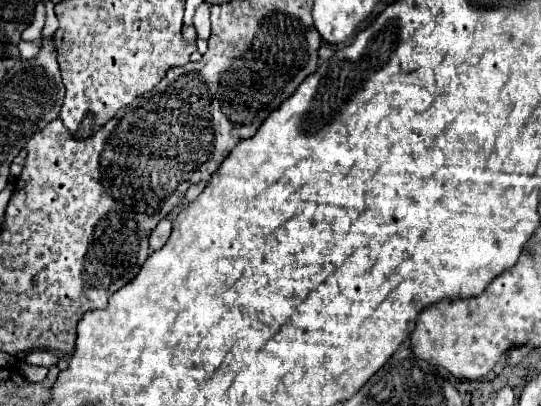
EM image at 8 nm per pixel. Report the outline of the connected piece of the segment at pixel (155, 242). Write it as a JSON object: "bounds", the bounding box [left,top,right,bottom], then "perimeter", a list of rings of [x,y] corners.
{"bounds":[150,218,172,250],"perimeter":[[[164,218],[164,220],[152,230],[152,234],[150,234],[150,248],[152,248],[152,250],[160,250],[160,248],[166,244],[166,240],[168,240],[170,230],[172,230],[172,222]]]}

